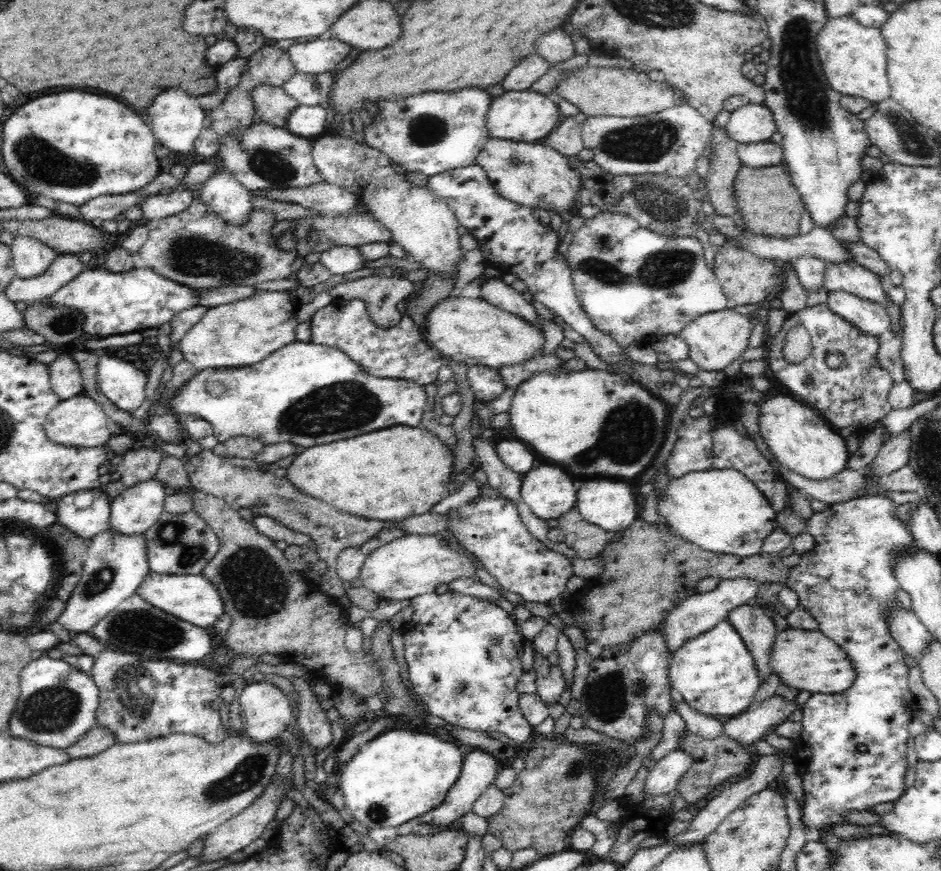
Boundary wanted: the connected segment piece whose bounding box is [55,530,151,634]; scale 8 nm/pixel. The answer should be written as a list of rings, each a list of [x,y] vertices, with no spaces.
[[[104,530],[91,538],[90,546],[79,579],[66,606],[55,622],[71,634],[89,631],[101,618],[114,610],[124,599],[136,593],[142,581],[151,571],[147,559],[149,552],[143,534],[125,536]]]

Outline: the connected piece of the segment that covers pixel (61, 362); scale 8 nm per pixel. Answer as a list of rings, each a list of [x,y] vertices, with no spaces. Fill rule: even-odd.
[[[62,353],[48,365],[52,390],[61,400],[80,396],[84,390],[81,369],[71,354]]]

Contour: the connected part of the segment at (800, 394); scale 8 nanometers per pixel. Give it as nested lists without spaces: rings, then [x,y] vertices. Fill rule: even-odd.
[[[821,303],[812,307],[804,307],[798,312],[789,314],[776,334],[770,348],[770,373],[774,374],[790,390],[791,396],[799,399],[811,409],[814,409],[837,431],[846,426],[859,426],[856,430],[863,432],[892,410],[888,403],[890,389],[895,381],[890,373],[880,369],[878,365],[878,350],[880,337],[862,335],[852,324],[841,316],[834,314],[827,304]],[[797,324],[806,327],[811,337],[811,354],[801,364],[788,363],[782,352],[788,331]],[[830,354],[841,354],[844,361],[839,368],[829,368],[826,358]],[[807,381],[812,381],[807,382]]]

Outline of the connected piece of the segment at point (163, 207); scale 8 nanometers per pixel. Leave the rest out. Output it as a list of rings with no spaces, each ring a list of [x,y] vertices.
[[[178,188],[170,192],[160,192],[146,197],[140,205],[143,218],[142,223],[150,220],[160,220],[188,208],[188,205],[195,199],[197,192],[187,188]]]

